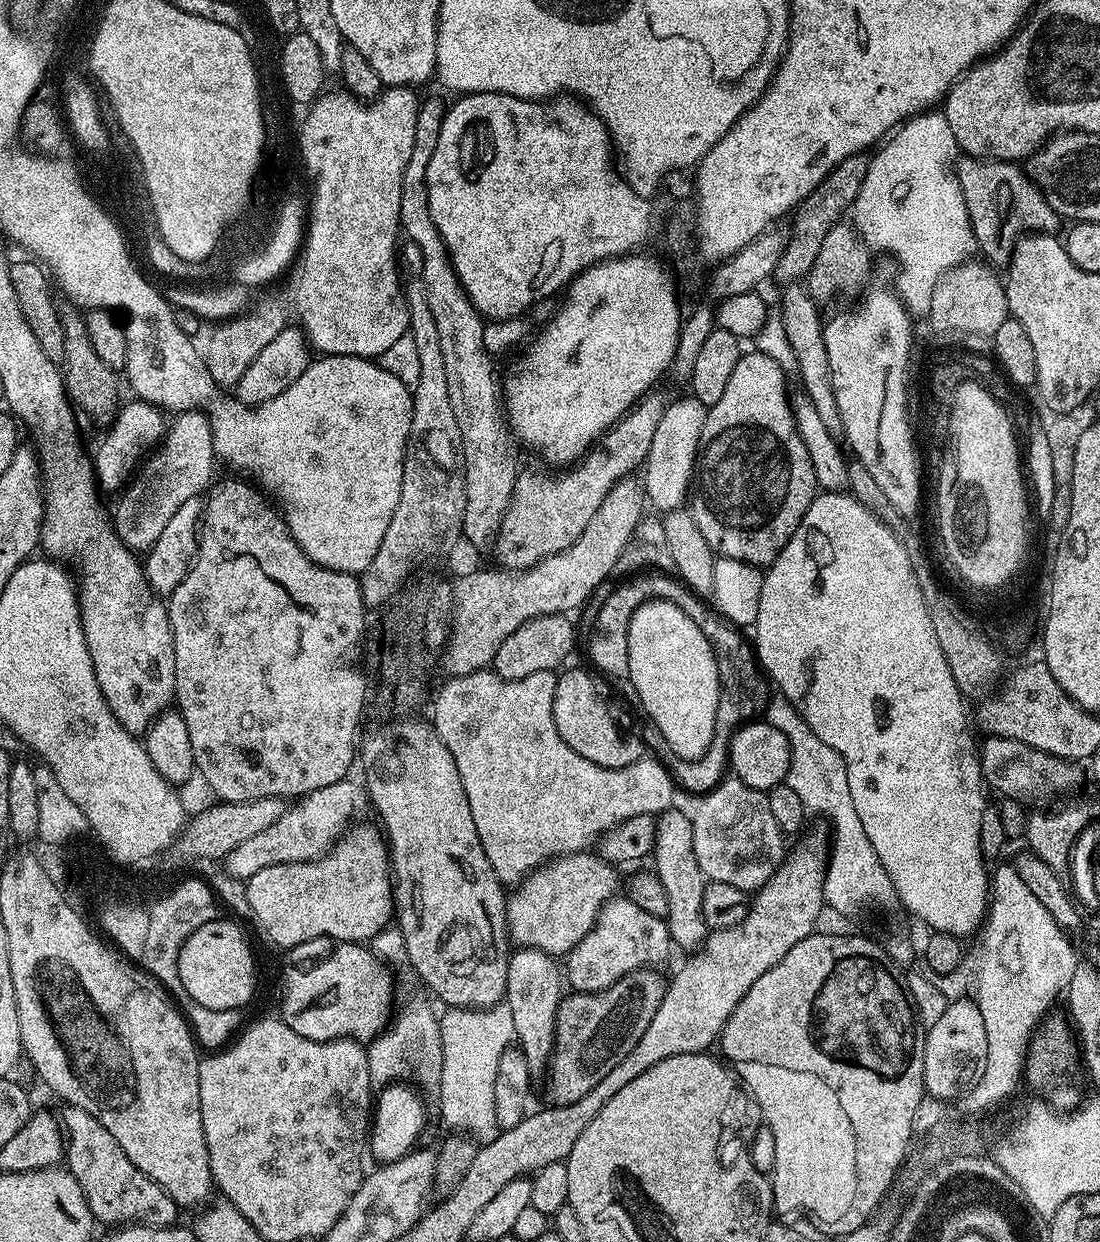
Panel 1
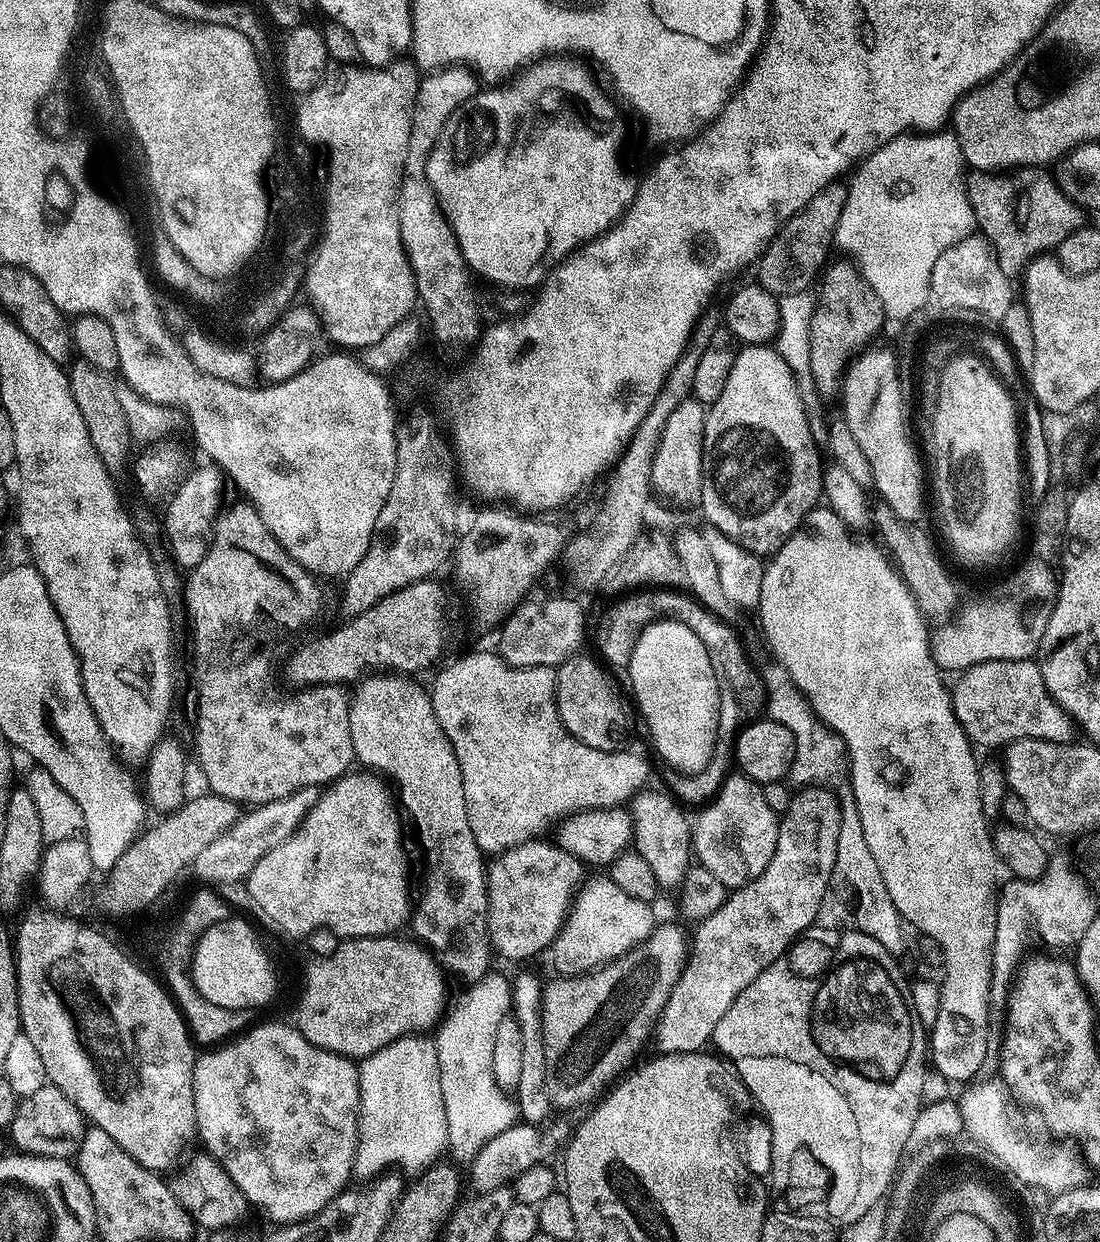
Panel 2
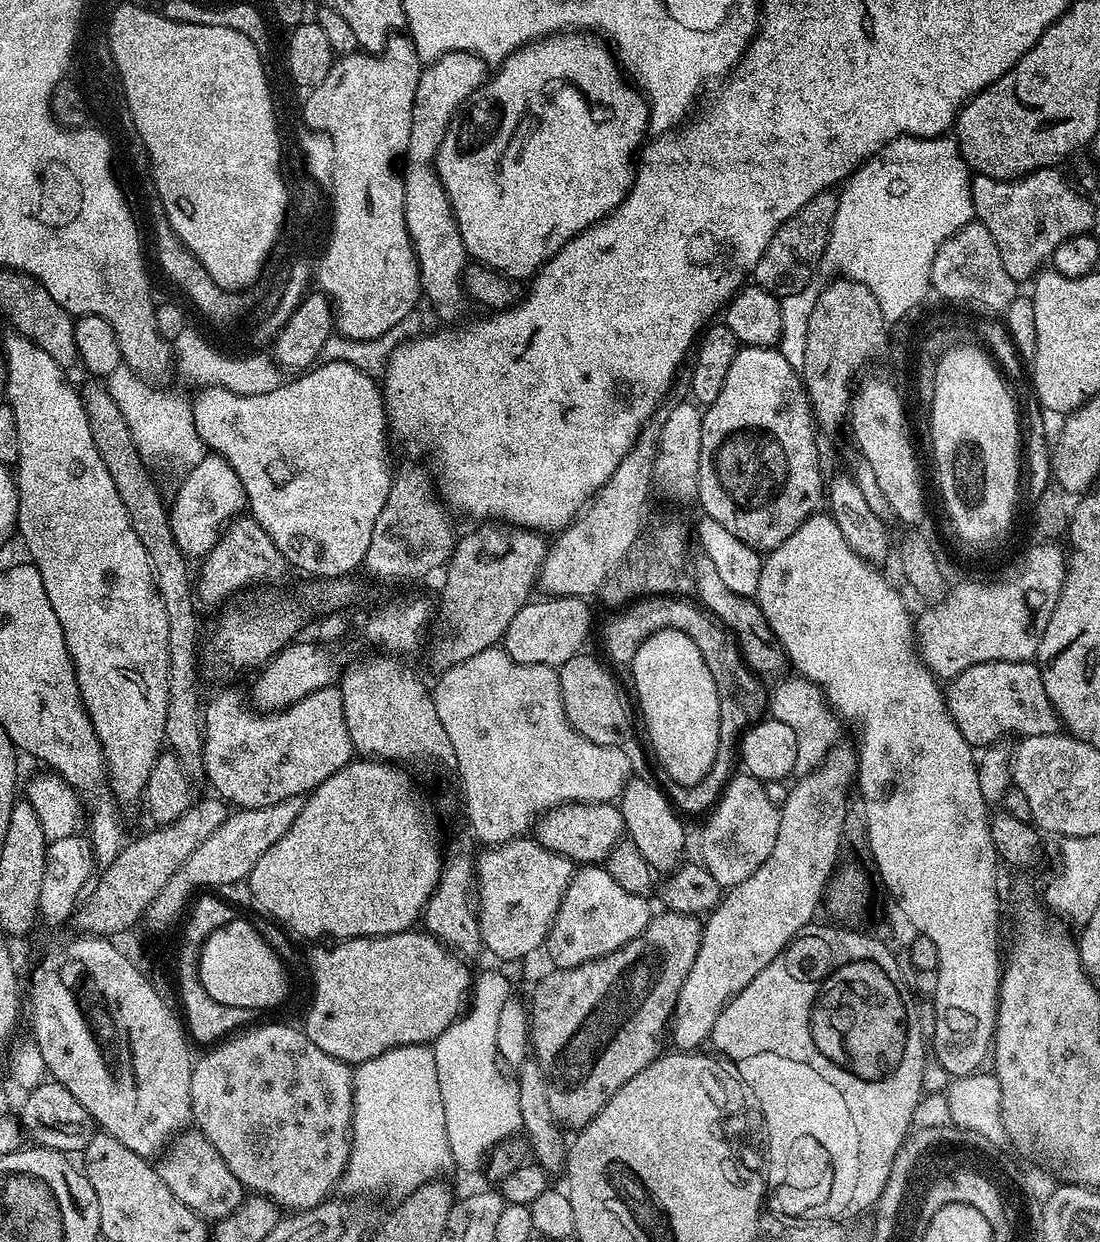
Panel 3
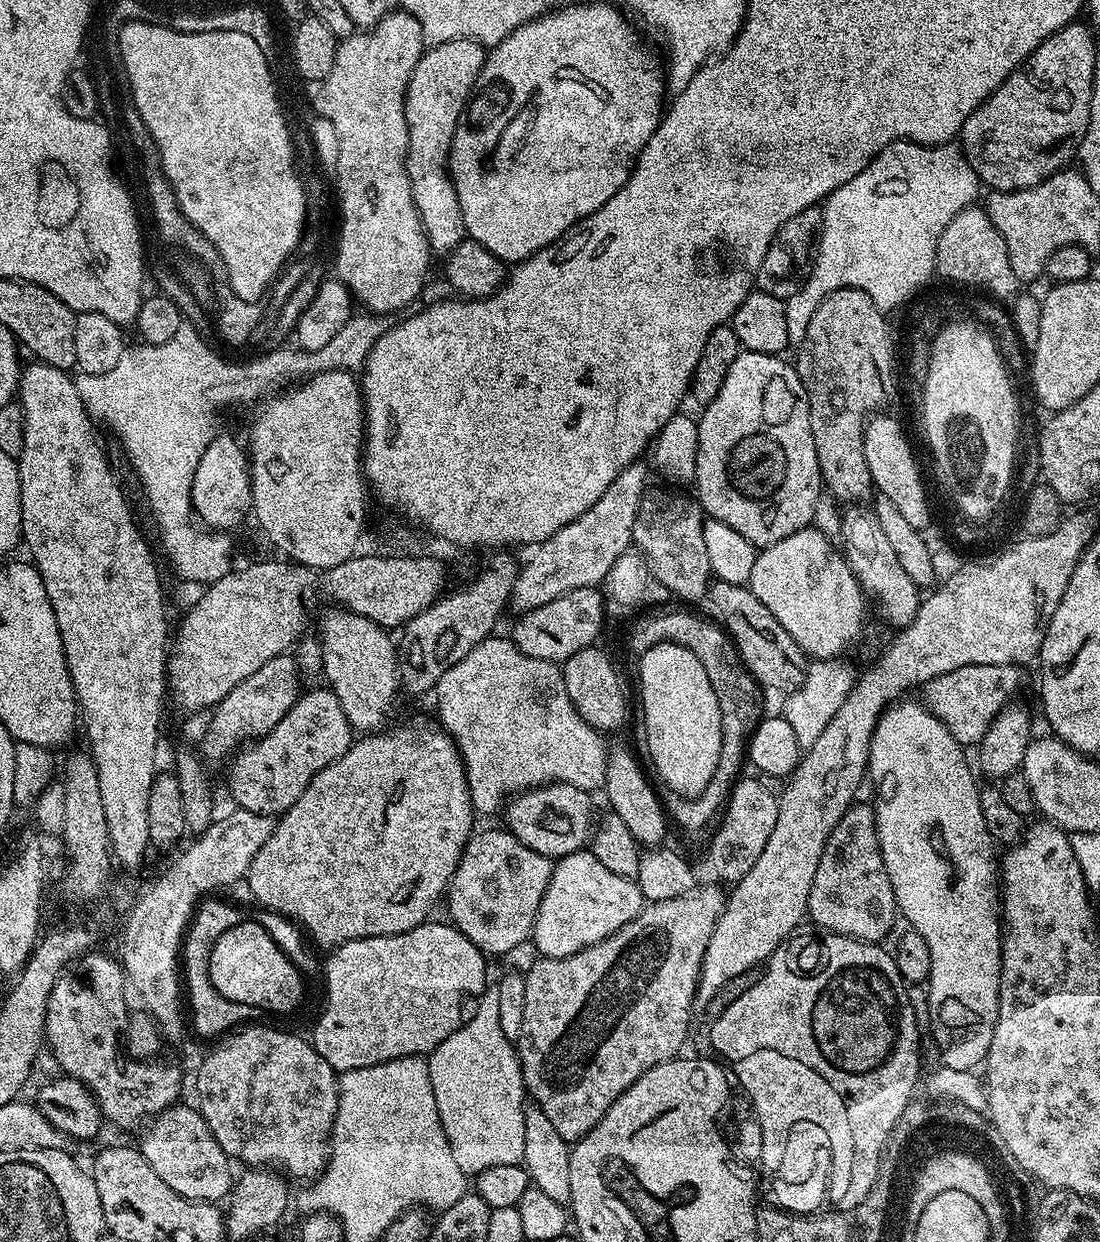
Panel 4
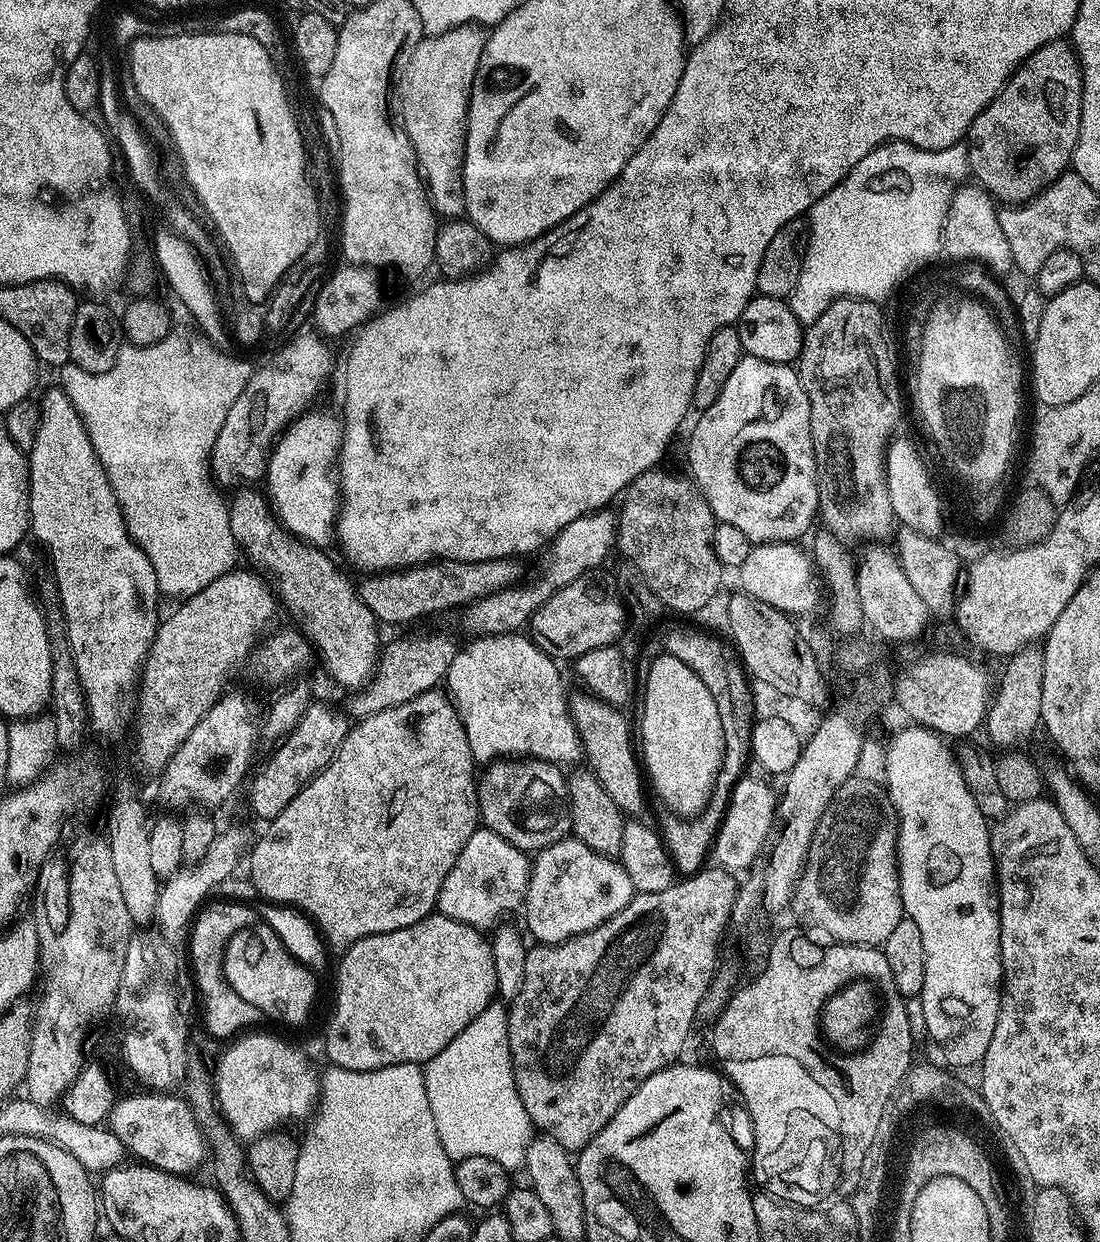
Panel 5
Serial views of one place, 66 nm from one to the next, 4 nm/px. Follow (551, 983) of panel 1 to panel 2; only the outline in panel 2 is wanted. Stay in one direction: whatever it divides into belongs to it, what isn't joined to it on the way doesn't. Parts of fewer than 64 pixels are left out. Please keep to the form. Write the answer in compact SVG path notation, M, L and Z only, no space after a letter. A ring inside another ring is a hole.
M520 972L511 977L512 1010L511 1015L518 1022L518 1030L522 1030L523 1063L519 1075L519 1083L514 1093L514 1103L521 1121L537 1126L551 1112L554 1105L550 1098L550 1090L546 1090L546 1050L544 1049L544 1026L542 1024L542 1004L544 1002L545 981L539 980L532 972Z

